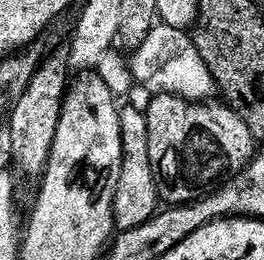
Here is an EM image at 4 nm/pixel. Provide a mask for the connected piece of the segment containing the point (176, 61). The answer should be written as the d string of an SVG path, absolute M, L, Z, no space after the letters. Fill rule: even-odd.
M163 23L153 25L144 41L135 46L130 56L132 79L137 86L149 89L149 94L169 93L187 101L207 102L211 93L217 92L214 79L198 55L195 40L185 30L175 29Z

